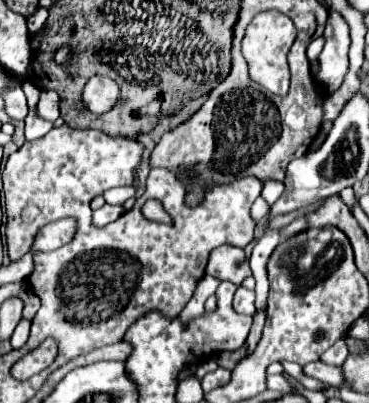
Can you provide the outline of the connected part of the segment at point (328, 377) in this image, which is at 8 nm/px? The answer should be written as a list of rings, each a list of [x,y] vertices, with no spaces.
[[[315,361],[315,363],[309,363],[303,367],[303,371],[309,375],[309,377],[315,377],[327,385],[335,385],[339,387],[341,381],[343,381],[343,369],[337,367],[337,365],[327,365],[323,361]]]

